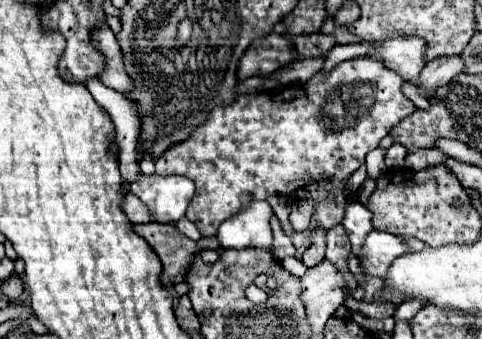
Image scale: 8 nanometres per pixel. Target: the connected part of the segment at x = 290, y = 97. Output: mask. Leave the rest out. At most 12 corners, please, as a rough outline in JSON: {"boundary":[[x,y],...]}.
{"boundary":[[358,56],[240,94],[154,164],[204,236],[252,200],[312,200],[296,250],[416,108]]}

